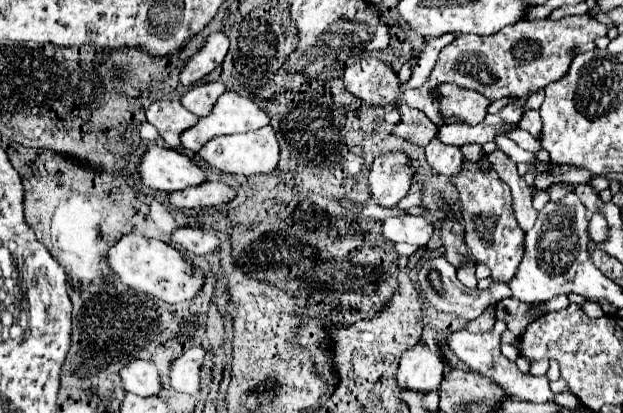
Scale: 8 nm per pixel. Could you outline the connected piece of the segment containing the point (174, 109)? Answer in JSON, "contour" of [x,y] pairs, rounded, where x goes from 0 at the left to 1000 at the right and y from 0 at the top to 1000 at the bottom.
{"contour":[[[257,242],[234,266],[234,291],[254,310],[270,358],[289,358],[289,320],[315,300],[318,281],[289,257],[286,242]]]}

